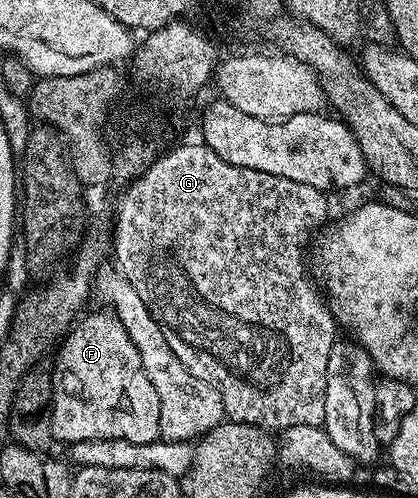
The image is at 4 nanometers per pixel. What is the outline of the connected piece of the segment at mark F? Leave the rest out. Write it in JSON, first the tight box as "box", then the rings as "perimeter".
{"box":[50,314,161,444],"perimeter":[[[89,314],[76,321],[58,347],[59,355],[55,358],[51,376],[53,396],[50,415],[54,437],[58,441],[60,438],[64,444],[98,438],[124,438],[133,444],[160,441],[161,400],[157,396],[157,388],[153,388],[153,380],[149,380],[141,364],[141,356],[133,340],[127,335],[127,329],[123,327],[118,317]]]}

